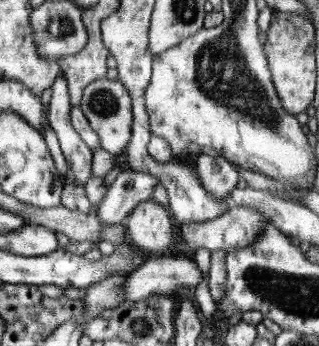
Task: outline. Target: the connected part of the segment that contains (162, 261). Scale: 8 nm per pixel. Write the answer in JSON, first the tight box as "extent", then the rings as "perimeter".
{"extent":[122,256,202,302],"perimeter":[[[155,256],[128,274],[122,292],[125,301],[137,302],[153,294],[170,296],[175,290],[195,290],[201,281],[202,272],[191,256]]]}

